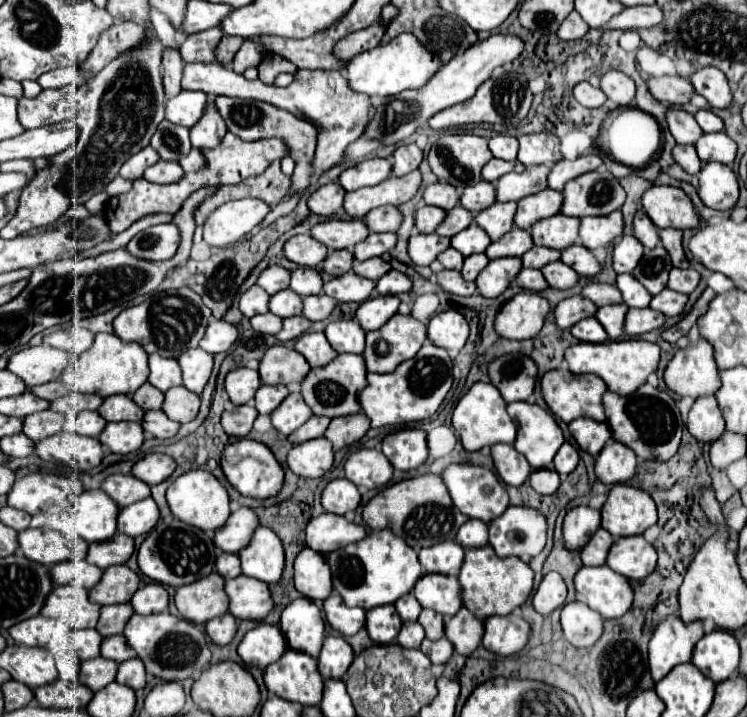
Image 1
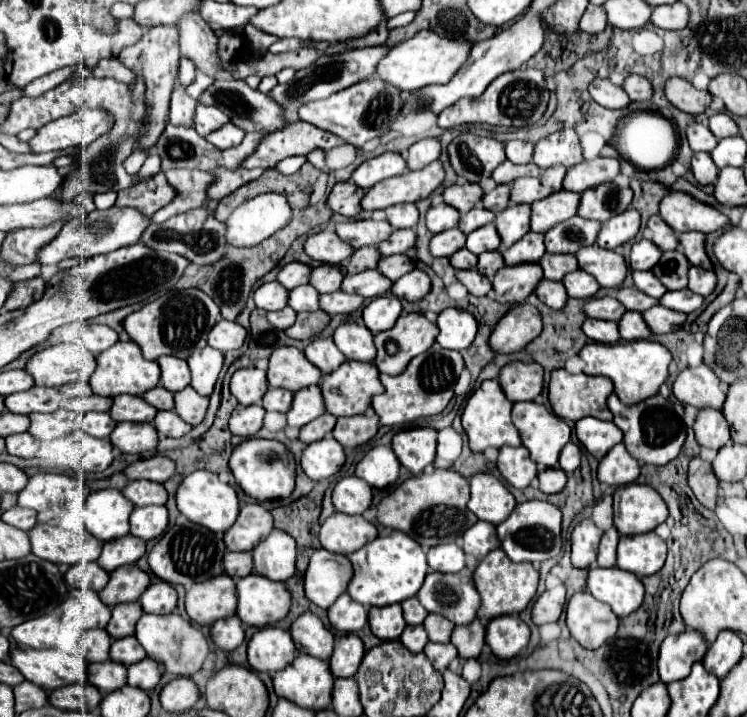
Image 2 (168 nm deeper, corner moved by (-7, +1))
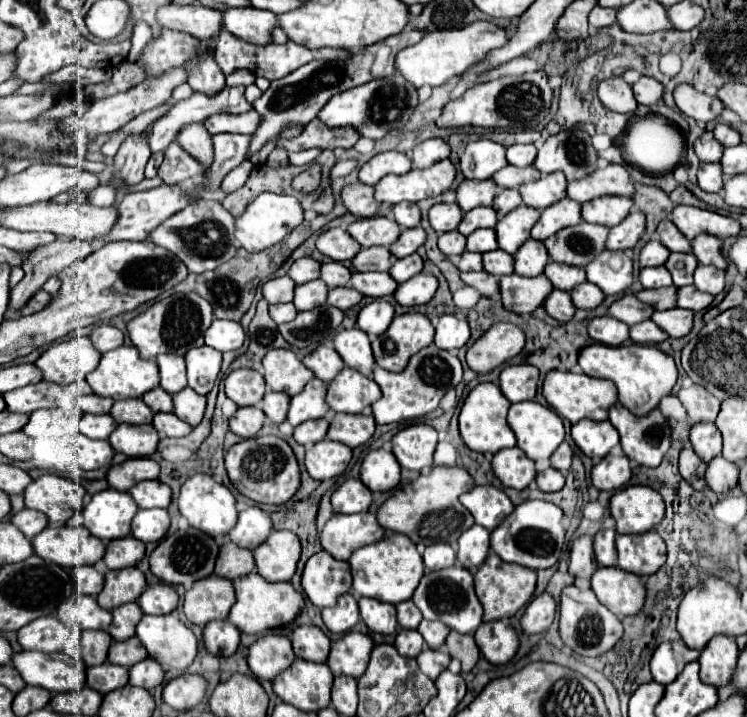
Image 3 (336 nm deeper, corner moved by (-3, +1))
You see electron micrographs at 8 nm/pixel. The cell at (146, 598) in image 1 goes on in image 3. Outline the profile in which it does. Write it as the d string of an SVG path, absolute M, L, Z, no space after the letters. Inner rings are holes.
M169 584L149 586L139 598L139 606L145 614L169 614L177 608L177 602L179 596Z

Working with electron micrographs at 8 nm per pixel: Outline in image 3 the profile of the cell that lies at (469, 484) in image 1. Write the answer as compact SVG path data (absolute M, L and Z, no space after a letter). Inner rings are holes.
M475 486L459 500L473 514L475 524L487 528L489 532L493 532L515 508L513 502L495 486Z

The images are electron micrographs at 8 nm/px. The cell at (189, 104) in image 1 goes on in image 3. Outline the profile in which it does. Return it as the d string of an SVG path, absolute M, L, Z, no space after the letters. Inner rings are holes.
M255 110L243 112L243 114L215 114L209 116L209 120L205 120L205 128L211 134L219 134L219 132L239 132L239 134L253 134L259 124L263 122L261 114Z

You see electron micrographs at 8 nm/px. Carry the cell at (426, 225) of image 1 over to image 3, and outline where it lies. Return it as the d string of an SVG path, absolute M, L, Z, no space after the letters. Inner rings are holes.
M435 204L429 210L429 222L437 234L455 230L463 220L463 210L457 204Z

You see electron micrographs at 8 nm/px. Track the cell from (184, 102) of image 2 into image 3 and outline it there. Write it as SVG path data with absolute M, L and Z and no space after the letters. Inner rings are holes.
M193 124L185 130L181 130L181 136L177 136L177 144L189 152L205 170L213 164L213 140L205 126Z

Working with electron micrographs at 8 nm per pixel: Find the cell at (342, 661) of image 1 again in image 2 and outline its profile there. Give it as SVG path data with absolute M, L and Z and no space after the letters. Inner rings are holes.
M345 634L339 640L335 640L335 650L333 656L329 658L331 674L335 678L349 678L357 672L361 660L363 660L365 648L359 636L355 634Z

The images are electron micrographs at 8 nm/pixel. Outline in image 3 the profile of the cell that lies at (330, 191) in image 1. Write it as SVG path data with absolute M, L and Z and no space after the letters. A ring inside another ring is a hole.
M357 182L357 184L345 186L341 192L341 198L343 198L343 204L347 206L347 210L351 214L355 214L357 218L371 218L377 214L379 206L381 206L373 194L375 194L373 186Z

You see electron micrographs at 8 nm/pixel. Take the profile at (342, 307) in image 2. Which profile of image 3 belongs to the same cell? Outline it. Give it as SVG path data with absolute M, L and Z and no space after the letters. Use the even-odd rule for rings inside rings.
M343 286L343 288L333 288L333 290L329 292L327 302L333 304L333 306L337 306L337 308L341 308L341 310L349 310L351 306L359 304L361 298L363 298L361 292L357 292L355 288Z

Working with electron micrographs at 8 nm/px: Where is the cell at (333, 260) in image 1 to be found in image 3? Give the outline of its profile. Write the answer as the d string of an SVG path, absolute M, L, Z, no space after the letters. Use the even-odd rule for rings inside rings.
M383 246L361 248L361 252L351 260L353 270L369 272L369 270L389 270L393 264L393 254Z

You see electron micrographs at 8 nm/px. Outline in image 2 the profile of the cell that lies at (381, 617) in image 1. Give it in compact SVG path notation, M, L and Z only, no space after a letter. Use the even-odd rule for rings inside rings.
M391 604L385 608L371 608L369 610L369 626L377 638L397 640L407 626L403 620L401 604Z

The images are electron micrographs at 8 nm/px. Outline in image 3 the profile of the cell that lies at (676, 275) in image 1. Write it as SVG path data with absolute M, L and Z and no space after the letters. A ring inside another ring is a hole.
M699 264L697 272L695 272L695 286L701 292L709 292L713 296L721 294L725 288L725 270Z

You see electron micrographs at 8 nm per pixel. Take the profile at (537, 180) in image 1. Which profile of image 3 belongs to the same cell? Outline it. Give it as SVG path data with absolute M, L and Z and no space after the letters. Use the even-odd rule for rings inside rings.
M553 172L553 174L545 174L541 180L521 186L519 192L527 206L543 210L567 196L567 180L563 172Z

